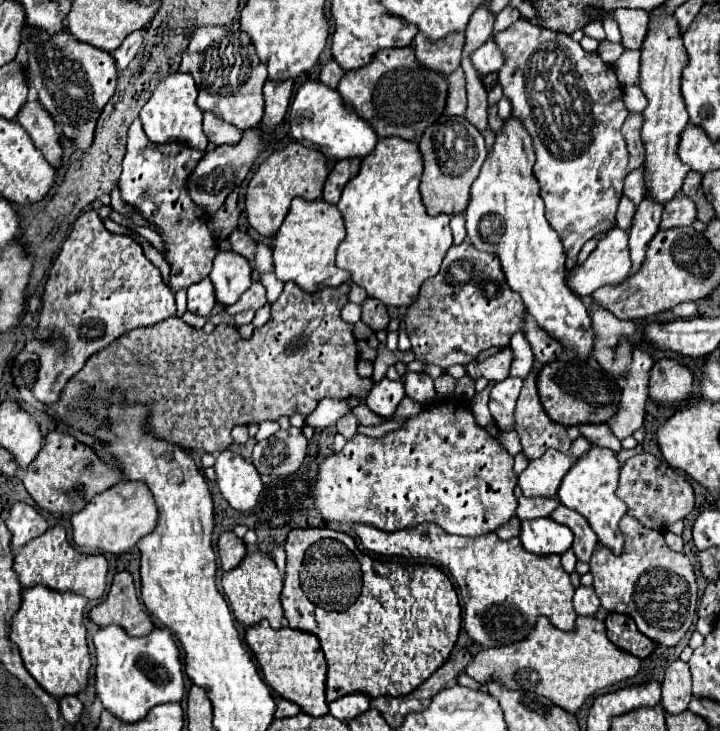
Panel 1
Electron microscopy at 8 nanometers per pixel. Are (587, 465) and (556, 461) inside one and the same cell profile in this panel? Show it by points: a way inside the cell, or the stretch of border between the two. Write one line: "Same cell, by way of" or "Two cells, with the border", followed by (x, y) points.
Two cells, with the border (556, 498), (563, 477), (565, 477), (565, 475), (567, 475), (567, 473), (571, 470), (571, 467), (574, 465), (575, 461)

